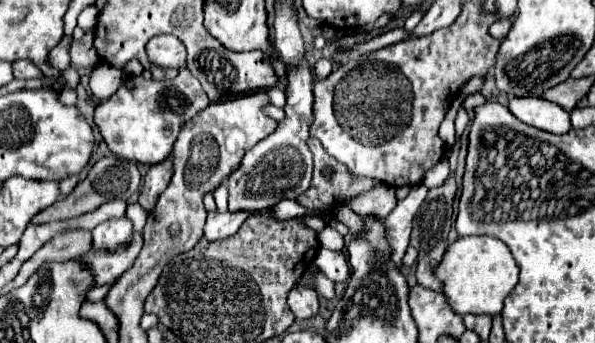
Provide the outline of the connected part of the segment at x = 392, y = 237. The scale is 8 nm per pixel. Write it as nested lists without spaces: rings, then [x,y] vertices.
[[[414,185],[408,193],[406,199],[398,201],[396,209],[386,217],[386,229],[388,229],[388,241],[392,247],[392,261],[402,267],[402,257],[406,253],[408,247],[408,239],[410,239],[410,231],[412,231],[412,221],[422,205],[422,201],[426,199],[426,185]]]

